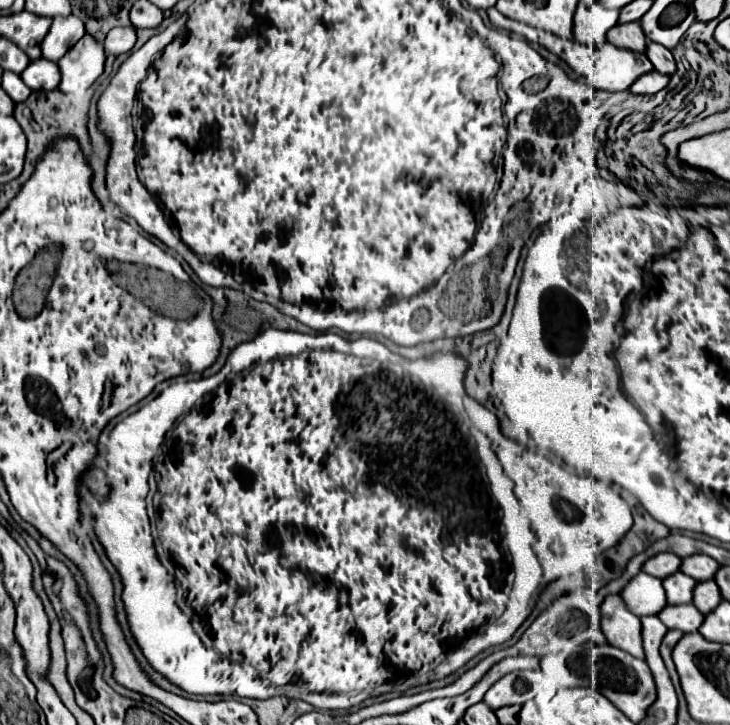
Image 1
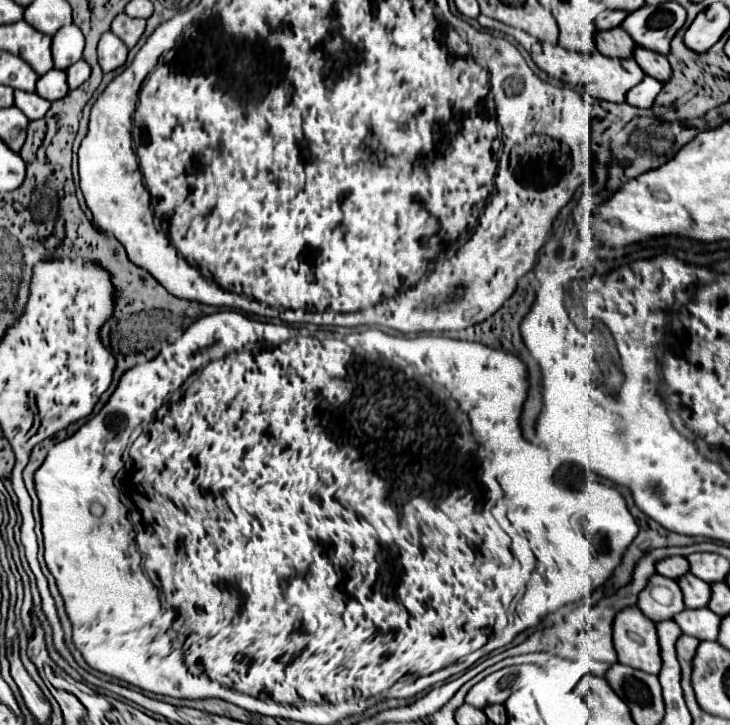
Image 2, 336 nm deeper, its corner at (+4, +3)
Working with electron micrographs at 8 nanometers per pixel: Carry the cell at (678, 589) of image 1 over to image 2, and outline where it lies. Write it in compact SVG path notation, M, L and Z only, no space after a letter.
M685 574L683 578L677 580L681 592L683 592L683 602L685 608L701 608L707 606L709 598L711 598L711 588L707 582L703 582L701 578L693 576L693 574Z

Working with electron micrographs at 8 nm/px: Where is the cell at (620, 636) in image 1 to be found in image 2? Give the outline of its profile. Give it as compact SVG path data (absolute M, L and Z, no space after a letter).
M629 606L615 616L613 644L621 664L649 674L659 674L661 656L655 622L649 620L637 606Z

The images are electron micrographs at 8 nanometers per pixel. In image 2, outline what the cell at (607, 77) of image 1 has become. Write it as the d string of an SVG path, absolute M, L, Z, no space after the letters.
M479 14L479 24L485 26L485 28L491 28L491 30L499 30L503 34L511 34L525 50L531 52L531 58L535 60L535 64L547 72L549 76L557 78L557 80L563 80L571 86L579 86L581 84L581 90L585 94L589 94L591 98L601 98L601 100L609 100L609 102L625 102L625 94L637 86L641 80L643 80L643 70L639 70L639 66L635 66L635 60L633 58L607 58L599 52L593 52L593 54L579 54L579 52L571 52L571 50L565 50L563 46L559 44L541 44L537 38L533 38L531 34L523 32L523 30L517 30L513 26L507 26L499 20L493 20L493 18L487 18L483 14Z

